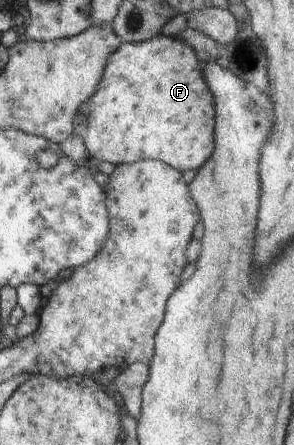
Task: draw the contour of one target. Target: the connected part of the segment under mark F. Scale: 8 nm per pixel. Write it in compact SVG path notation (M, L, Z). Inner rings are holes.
M162 34L140 43L122 42L108 57L103 73L100 85L80 105L73 119L73 134L84 141L89 157L115 166L154 157L180 171L199 170L212 157L215 149L212 93L204 81L202 63L188 43Z

